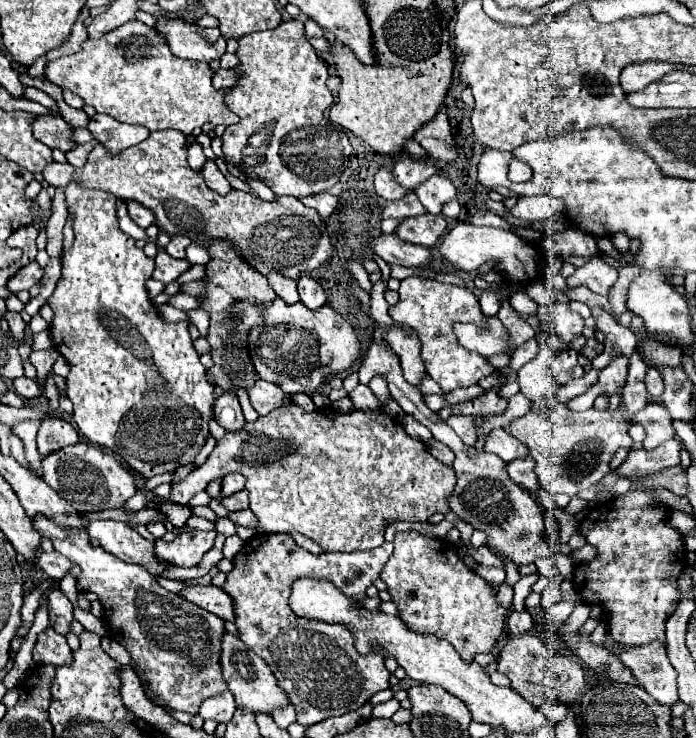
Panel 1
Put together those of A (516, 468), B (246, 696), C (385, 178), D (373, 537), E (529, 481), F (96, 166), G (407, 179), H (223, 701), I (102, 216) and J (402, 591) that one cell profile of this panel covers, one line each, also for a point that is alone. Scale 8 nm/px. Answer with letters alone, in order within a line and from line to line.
A E
B
C
D
F
G
H
I
J

